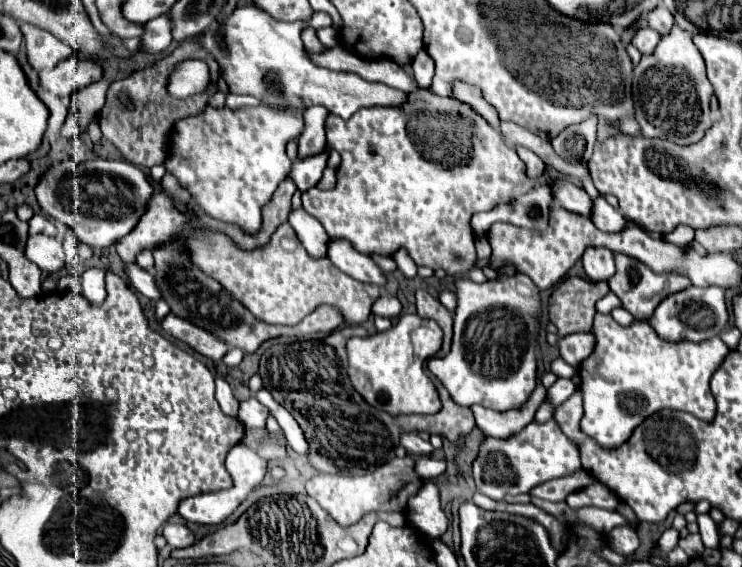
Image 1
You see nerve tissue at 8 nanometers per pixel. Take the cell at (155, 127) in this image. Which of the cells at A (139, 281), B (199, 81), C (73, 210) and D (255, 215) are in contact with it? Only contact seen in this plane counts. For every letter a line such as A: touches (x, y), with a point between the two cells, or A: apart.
A: apart
B: touches (193, 94)
C: touches (134, 164)
D: touches (172, 127)

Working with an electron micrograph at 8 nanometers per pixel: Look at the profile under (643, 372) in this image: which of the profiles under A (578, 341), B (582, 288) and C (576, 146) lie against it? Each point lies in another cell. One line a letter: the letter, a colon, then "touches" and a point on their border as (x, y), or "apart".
A: touches (592, 351)
B: touches (592, 321)
C: apart

